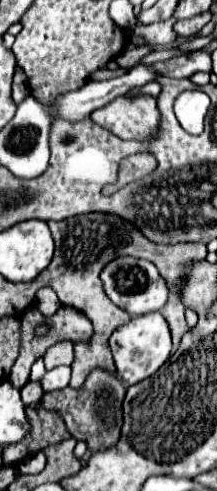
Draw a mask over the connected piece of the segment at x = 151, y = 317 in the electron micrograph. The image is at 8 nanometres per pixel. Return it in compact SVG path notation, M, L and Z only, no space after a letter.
M150 312L138 318L132 318L132 322L120 326L110 336L110 348L116 356L116 372L124 384L136 384L140 380L146 380L152 376L170 356L172 350L172 336L168 322L160 312Z

